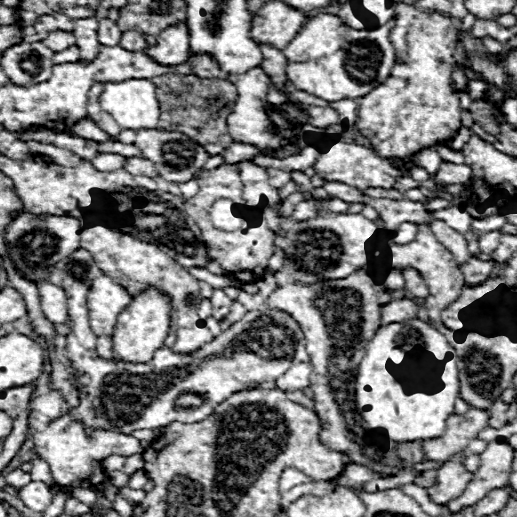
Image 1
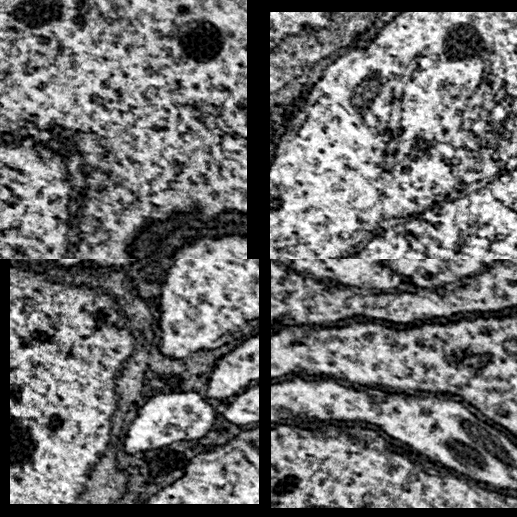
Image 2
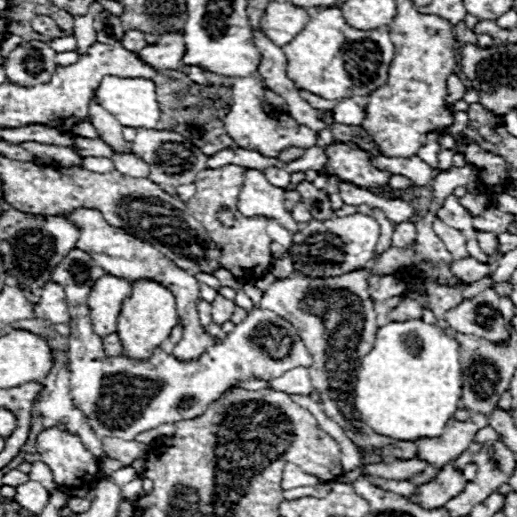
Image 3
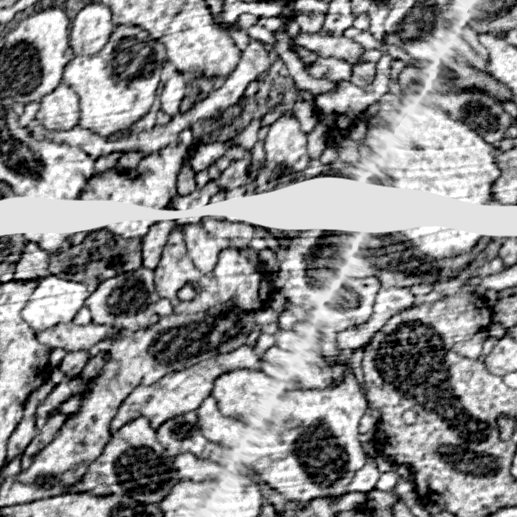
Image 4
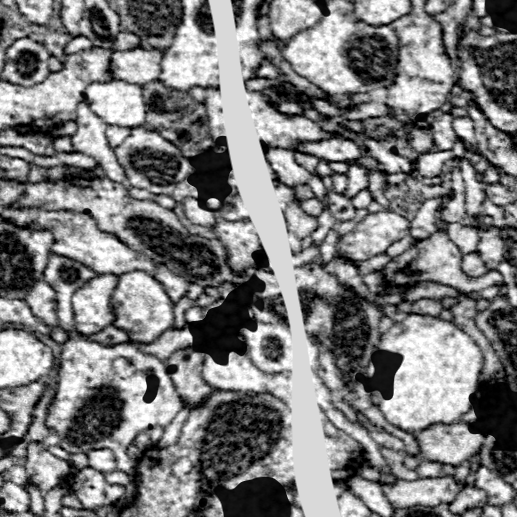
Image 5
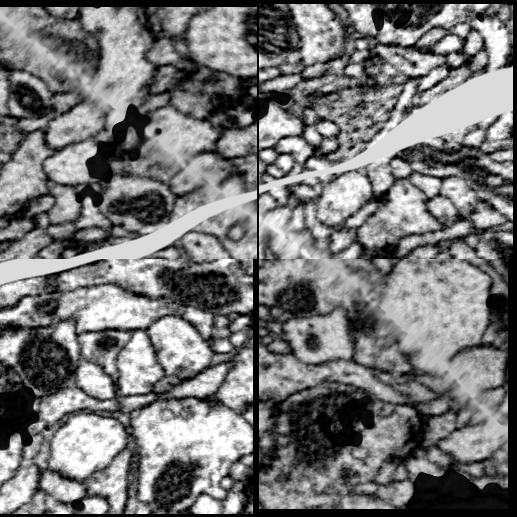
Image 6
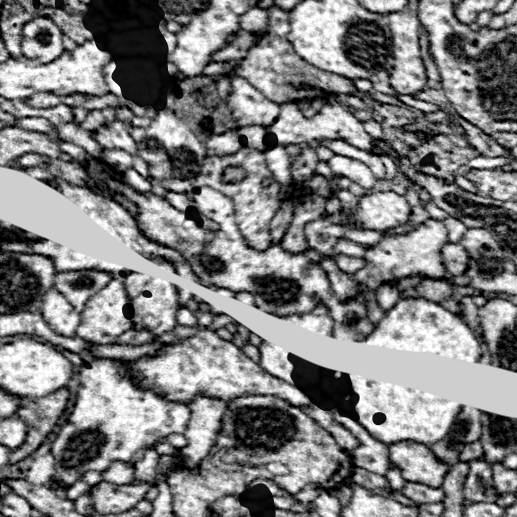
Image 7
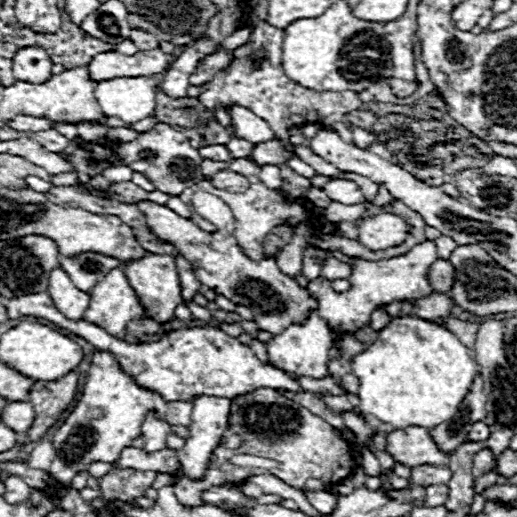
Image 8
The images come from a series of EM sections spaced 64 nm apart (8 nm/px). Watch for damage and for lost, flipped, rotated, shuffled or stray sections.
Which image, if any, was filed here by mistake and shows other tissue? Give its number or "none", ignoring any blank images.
2

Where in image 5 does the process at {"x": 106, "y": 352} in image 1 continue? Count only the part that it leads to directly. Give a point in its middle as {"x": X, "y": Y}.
{"x": 111, "y": 337}

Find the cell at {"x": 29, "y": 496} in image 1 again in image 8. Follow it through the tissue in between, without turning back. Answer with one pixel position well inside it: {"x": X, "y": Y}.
{"x": 16, "y": 491}

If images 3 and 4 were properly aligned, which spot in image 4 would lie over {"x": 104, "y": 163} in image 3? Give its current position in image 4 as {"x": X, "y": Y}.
{"x": 97, "y": 354}

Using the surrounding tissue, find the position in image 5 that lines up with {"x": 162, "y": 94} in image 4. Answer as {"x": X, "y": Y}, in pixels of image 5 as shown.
{"x": 355, "y": 101}

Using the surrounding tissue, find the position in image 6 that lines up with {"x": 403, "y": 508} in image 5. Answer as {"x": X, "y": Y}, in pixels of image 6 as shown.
{"x": 477, "y": 457}

